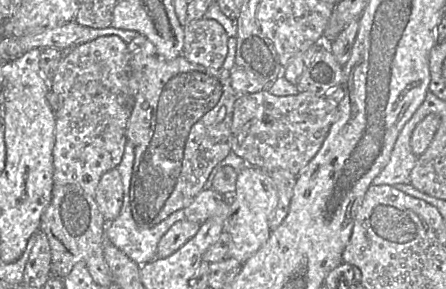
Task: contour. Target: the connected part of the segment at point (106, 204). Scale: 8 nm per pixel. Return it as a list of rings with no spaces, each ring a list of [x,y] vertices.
[[[117,168],[101,177],[94,198],[106,222],[117,218],[123,205],[123,183]]]

